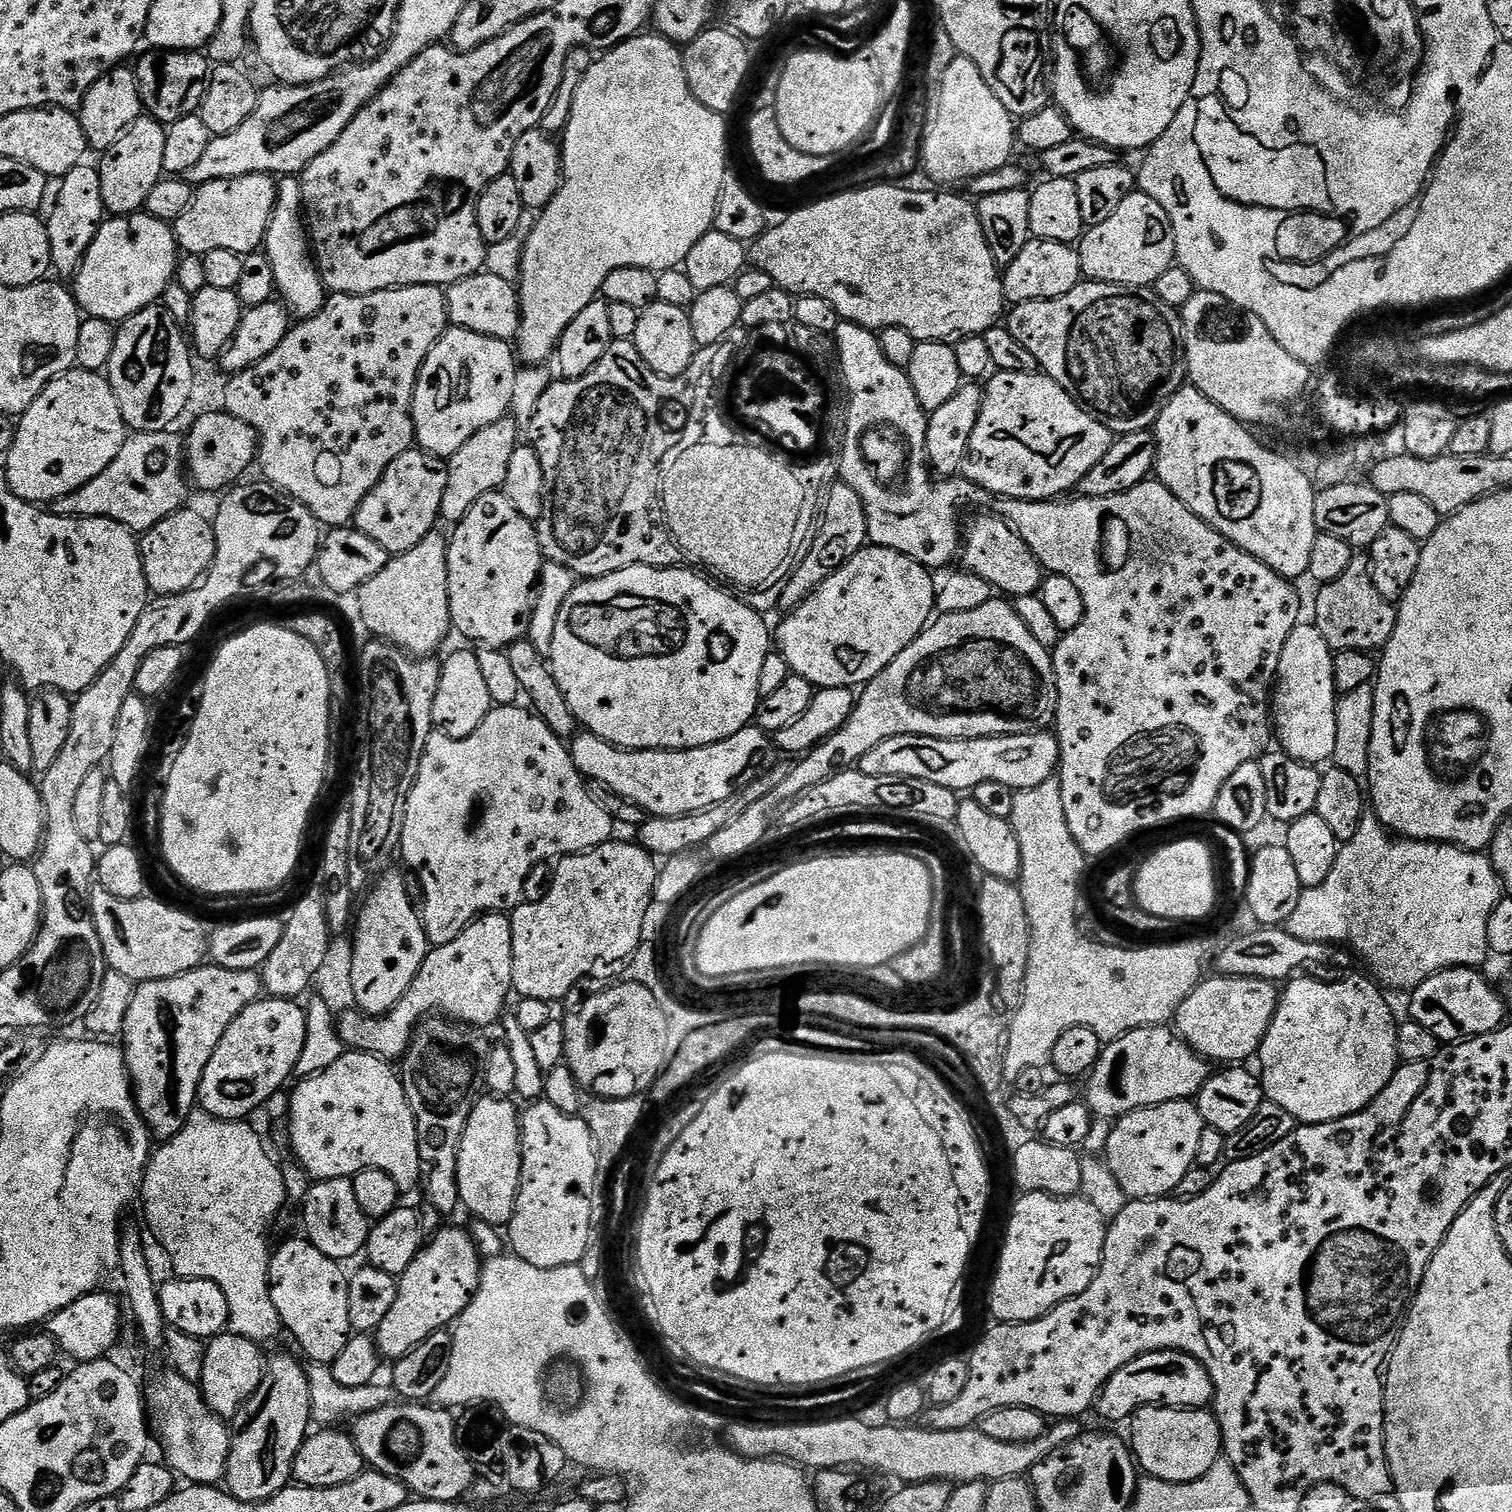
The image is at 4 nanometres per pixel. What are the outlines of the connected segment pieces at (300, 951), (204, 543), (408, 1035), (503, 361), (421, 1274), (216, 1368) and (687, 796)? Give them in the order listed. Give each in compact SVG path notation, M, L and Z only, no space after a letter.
M319 891L308 892L296 904L292 917L287 917L284 933L274 946L274 954L262 965L262 988L269 997L296 1000L307 988L313 987L319 966L325 961L327 948L333 939L328 928L328 910Z
M185 506L162 518L149 532L139 537L140 561L153 597L173 596L196 587L208 574L216 557L216 529L213 521Z
M489 912L468 925L454 942L446 942L446 946L435 946L429 951L428 957L422 962L414 982L403 998L391 1012L384 1016L366 1016L359 1010L343 1013L338 1020L338 1031L341 1039L349 1049L357 1052L372 1052L375 1056L383 1056L389 1062L396 1062L403 1057L412 1040L412 1031L421 1020L439 1014L449 1020L483 1030L505 1015L504 1003L508 995L513 995L512 987L512 921L507 915Z
M449 327L418 374L412 399L416 444L433 456L447 458L466 446L482 426L505 419L512 407L517 371L518 356L509 341Z
M444 1228L433 1240L431 1237L420 1249L414 1262L410 1262L408 1269L398 1277L394 1306L390 1306L386 1318L382 1318L382 1326L376 1328L374 1339L381 1357L388 1359L389 1356L389 1361L395 1362L422 1342L426 1342L430 1334L447 1329L453 1322L459 1321L465 1310L470 1307L473 1296L480 1291L481 1271L481 1254L465 1229L463 1232L460 1228Z
M225 1331L207 1341L204 1350L204 1369L199 1387L206 1401L219 1416L231 1418L236 1411L243 1409L248 1399L258 1390L264 1377L266 1356L260 1353L261 1345L234 1333Z
M755 726L738 730L738 734L722 742L714 742L710 746L673 749L619 748L598 738L594 733L584 730L571 741L570 751L574 766L581 776L588 780L602 782L610 790L617 792L623 800L629 800L645 808L649 816L681 816L698 810L706 810L706 806L714 806L714 802L723 802L726 798L730 798L730 794L745 788L769 763L768 755L774 752L774 744L769 733Z

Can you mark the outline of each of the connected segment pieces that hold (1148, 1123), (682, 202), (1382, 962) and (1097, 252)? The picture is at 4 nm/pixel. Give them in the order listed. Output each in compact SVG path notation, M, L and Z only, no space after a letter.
M1192 1100L1166 1102L1153 1108L1139 1108L1111 1125L1106 1162L1118 1178L1118 1186L1133 1200L1158 1200L1175 1193L1178 1182L1193 1168L1204 1119Z
M637 34L630 40L623 40L615 48L609 48L599 58L596 58L578 85L574 94L573 108L570 110L568 124L562 131L562 155L564 157L564 174L560 189L554 198L537 215L534 230L524 247L518 291L520 293L520 332L516 335L514 344L518 356L525 365L540 366L553 359L556 344L562 338L566 326L574 322L576 315L590 306L590 302L600 296L602 282L614 274L614 270L622 270L622 266L642 266L646 270L657 273L667 268L681 267L694 247L694 242L702 238L702 234L713 231L716 223L716 207L720 191L724 185L724 174L728 164L728 128L724 125L725 117L719 112L710 110L698 102L698 98L690 90L684 58L681 49L667 40L665 36Z
M1368 810L1365 811L1354 838L1341 843L1340 853L1334 862L1334 870L1330 870L1326 882L1322 882L1322 886L1317 888L1305 888L1301 891L1298 906L1294 909L1294 914L1290 914L1286 927L1290 934L1294 934L1294 938L1302 938L1302 942L1338 944L1347 946L1353 953L1361 952L1368 959L1369 966L1372 967L1373 974L1371 973L1371 975L1385 989L1397 988L1398 991L1407 993L1422 982L1426 982L1426 978L1430 978L1436 972L1444 972L1447 968L1476 968L1484 959L1489 959L1486 926L1490 926L1490 914L1494 914L1494 906L1498 906L1501 898L1502 885L1492 865L1491 855L1484 852L1469 852L1468 849L1457 848L1454 844L1437 844L1434 840L1397 838L1384 827L1384 823L1377 818L1375 812Z
M1139 190L1132 192L1114 210L1111 218L1087 229L1078 241L1080 270L1088 280L1103 284L1125 284L1128 288L1155 285L1176 258L1174 230L1170 218L1154 198Z

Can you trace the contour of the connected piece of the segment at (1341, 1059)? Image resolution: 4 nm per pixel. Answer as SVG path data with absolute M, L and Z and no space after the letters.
M1352 974L1345 979L1335 980L1332 984L1327 984L1321 980L1311 980L1308 976L1287 981L1280 993L1280 1005L1270 1022L1270 1030L1266 1030L1266 1038L1260 1043L1258 1075L1261 1084L1264 1086L1264 1095L1271 1103L1282 1106L1282 1110L1294 1114L1294 1118L1300 1124L1325 1124L1331 1120L1346 1118L1360 1112L1371 1100L1378 1098L1378 1094L1382 1094L1382 1090L1386 1090L1386 1086L1394 1078L1397 1067L1401 1063L1398 1046L1396 1045L1398 1020L1392 1017L1392 1008L1388 1005L1387 998L1383 996L1385 993L1371 979L1368 979L1369 981L1363 980L1362 977L1356 975Z

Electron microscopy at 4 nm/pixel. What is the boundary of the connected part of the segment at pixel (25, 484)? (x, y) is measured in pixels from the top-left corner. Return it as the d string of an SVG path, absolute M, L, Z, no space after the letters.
M73 370L52 380L42 394L19 417L16 424L16 437L9 446L8 459L8 491L22 498L27 504L37 506L51 505L53 500L62 498L98 478L114 458L118 458L118 450L122 450L126 439L126 425L122 418L122 410L118 406L118 398L112 385L98 372Z

